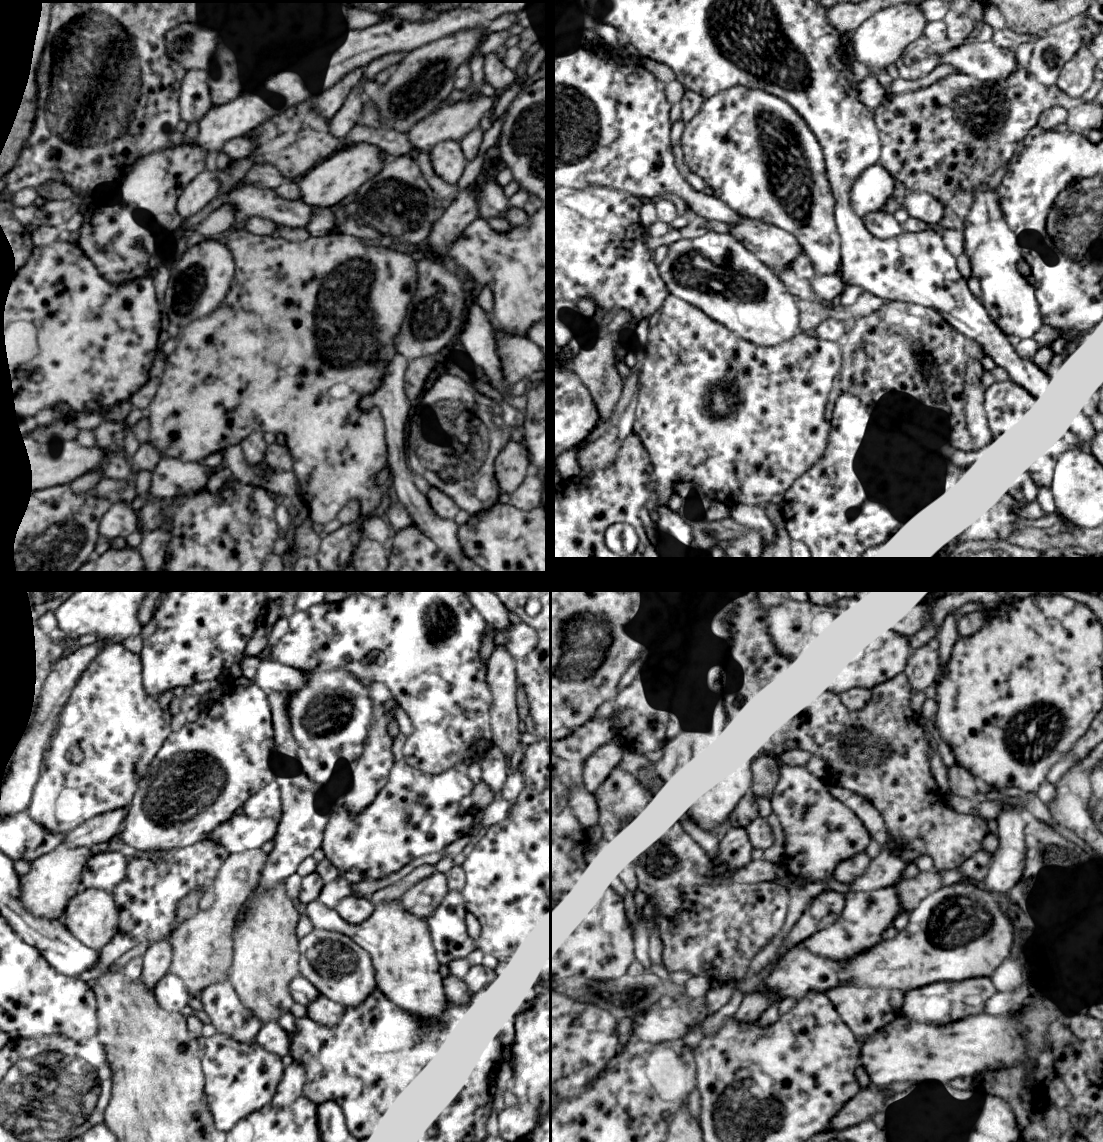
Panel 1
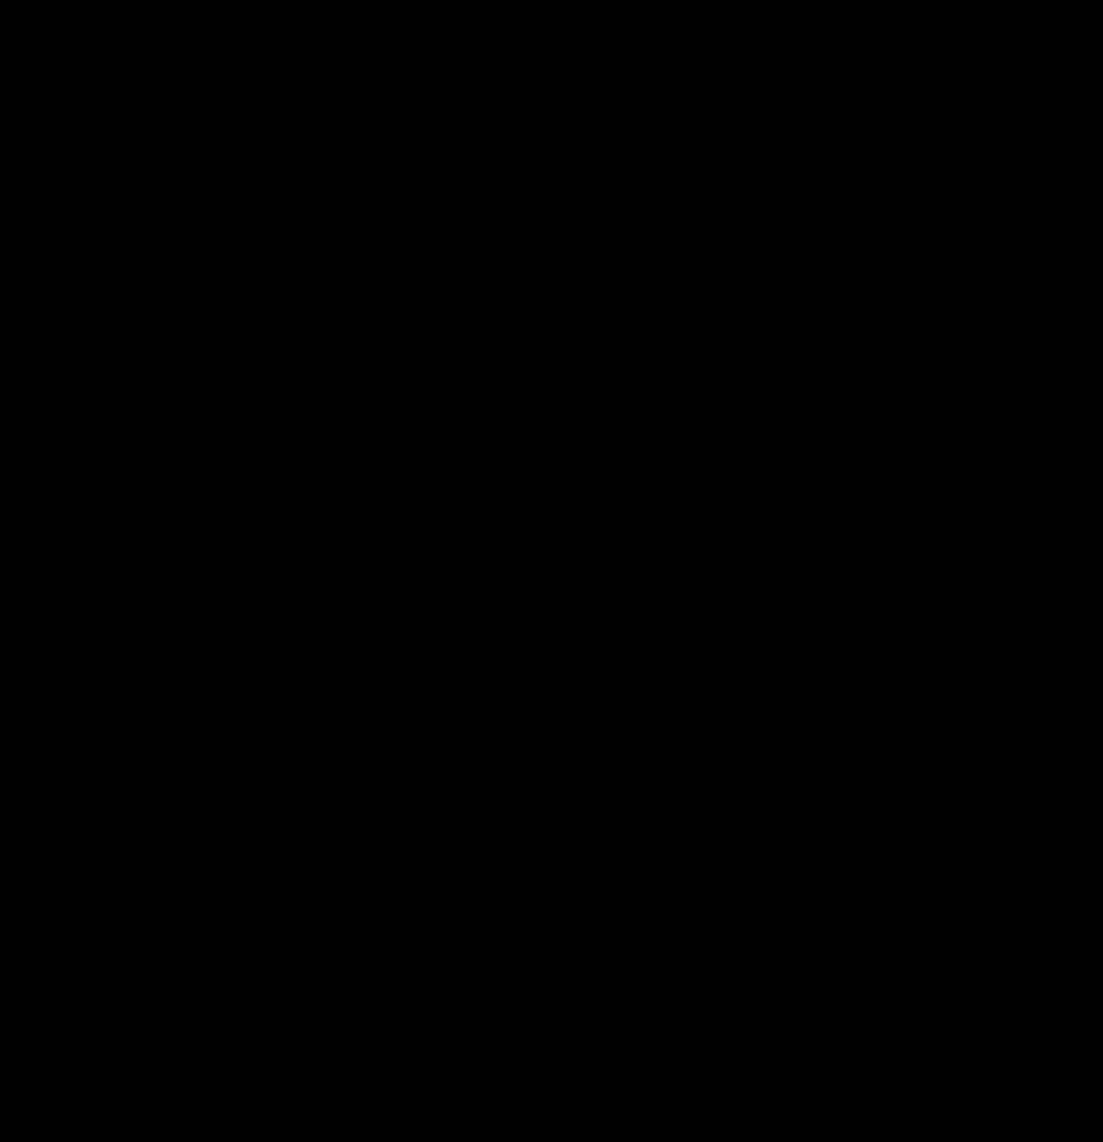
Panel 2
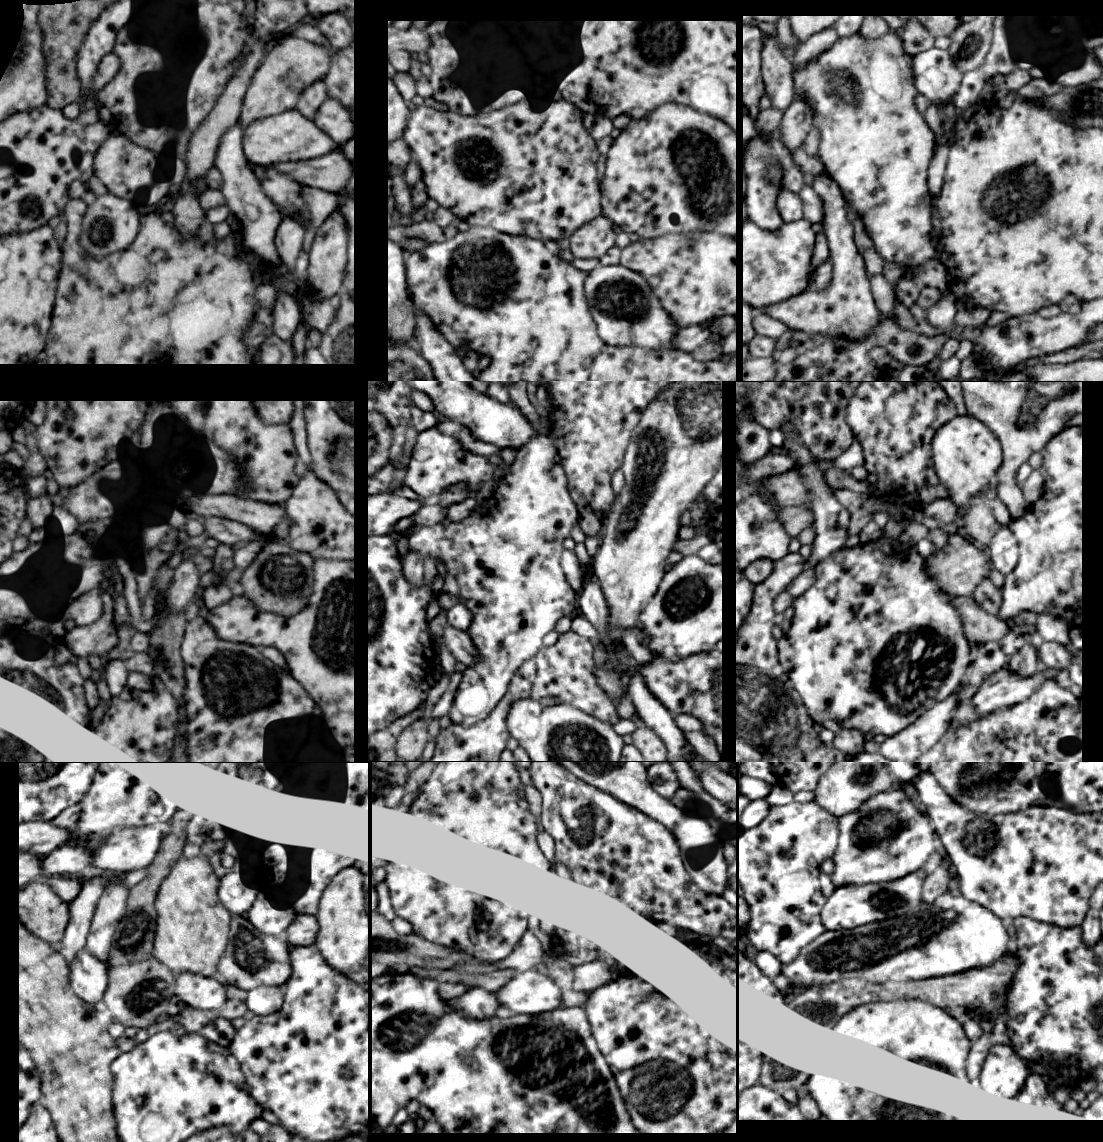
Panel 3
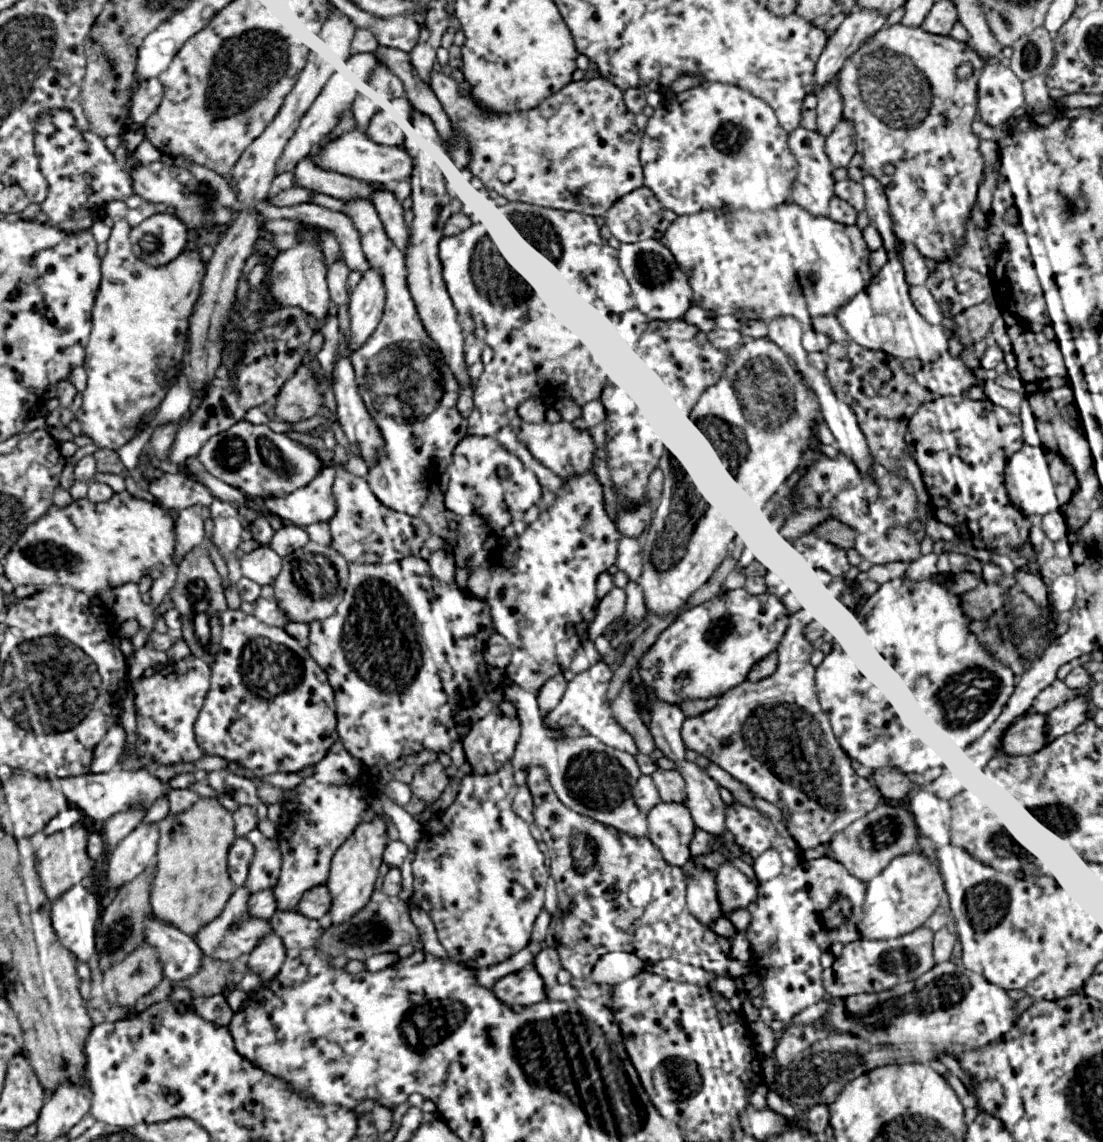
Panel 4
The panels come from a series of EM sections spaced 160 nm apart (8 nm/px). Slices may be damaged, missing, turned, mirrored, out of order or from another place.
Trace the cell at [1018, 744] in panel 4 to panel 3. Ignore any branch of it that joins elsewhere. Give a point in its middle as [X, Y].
[1003, 689]

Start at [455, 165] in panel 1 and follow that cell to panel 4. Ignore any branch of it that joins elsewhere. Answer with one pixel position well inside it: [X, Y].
[386, 126]

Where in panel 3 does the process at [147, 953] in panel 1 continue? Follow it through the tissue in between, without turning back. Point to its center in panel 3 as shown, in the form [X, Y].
[113, 906]

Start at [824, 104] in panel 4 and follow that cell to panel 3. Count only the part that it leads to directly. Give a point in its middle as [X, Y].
[776, 71]

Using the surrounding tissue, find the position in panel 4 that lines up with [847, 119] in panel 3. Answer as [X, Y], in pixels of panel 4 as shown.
[901, 125]

